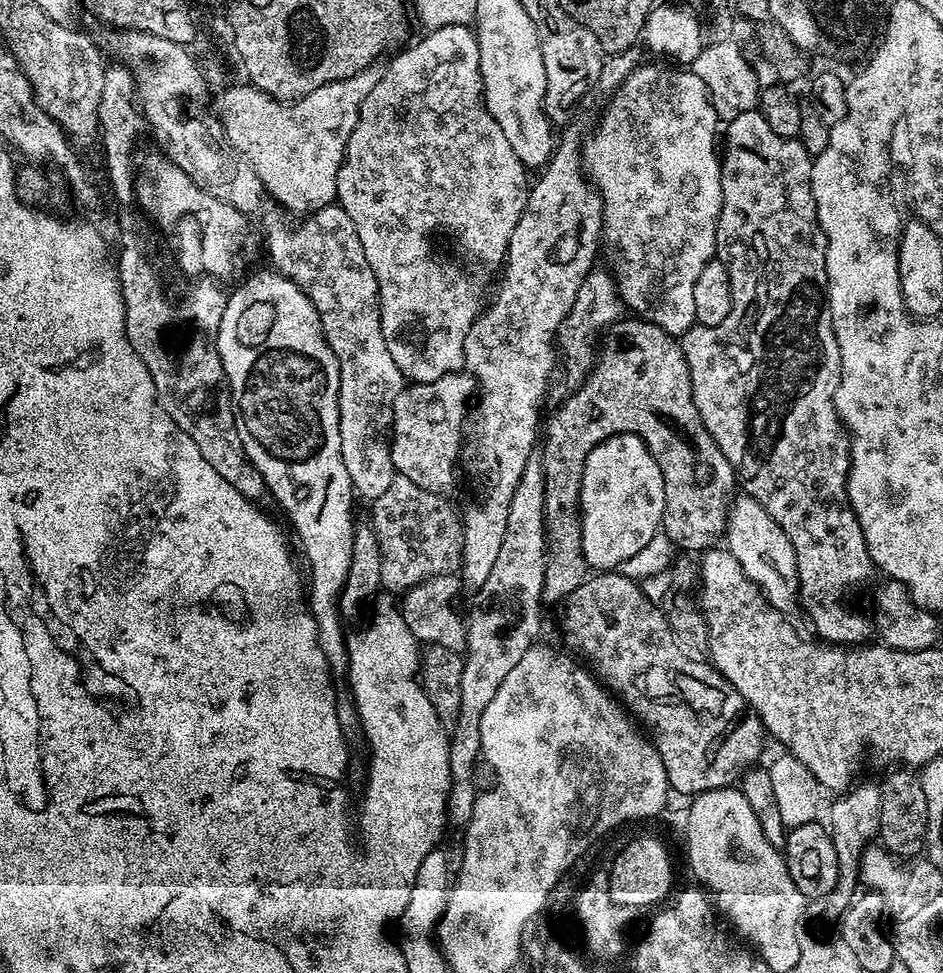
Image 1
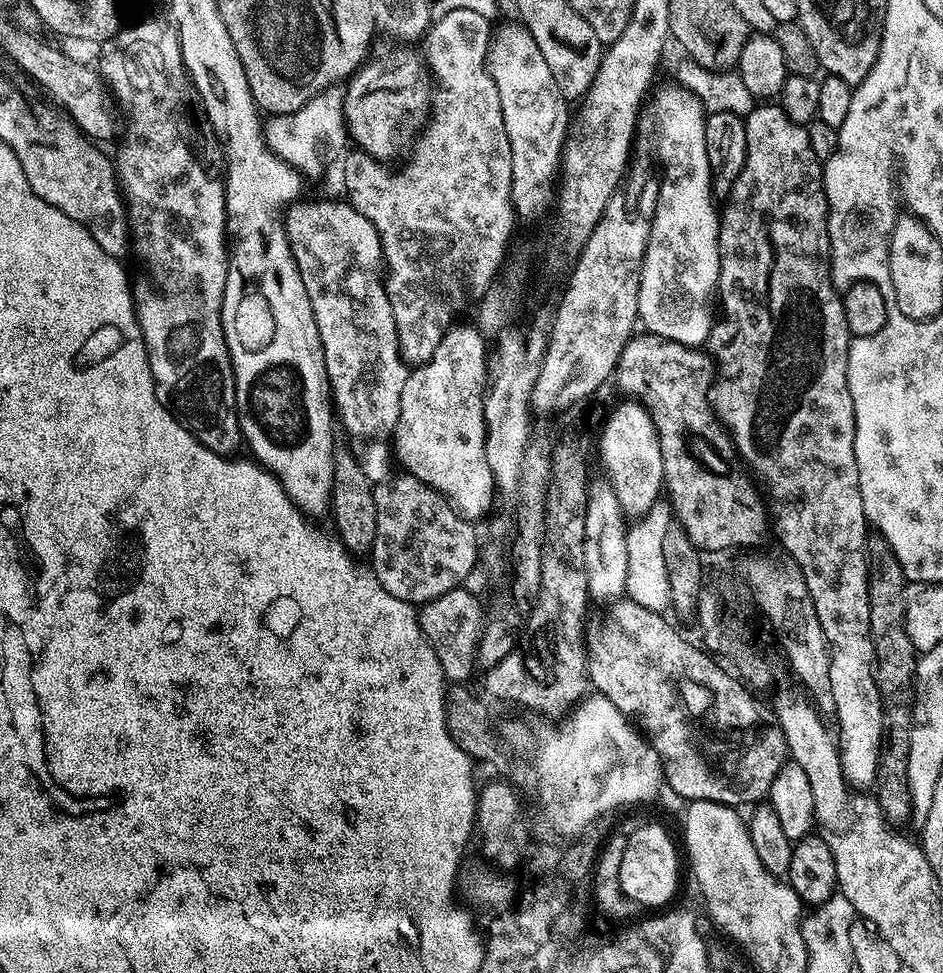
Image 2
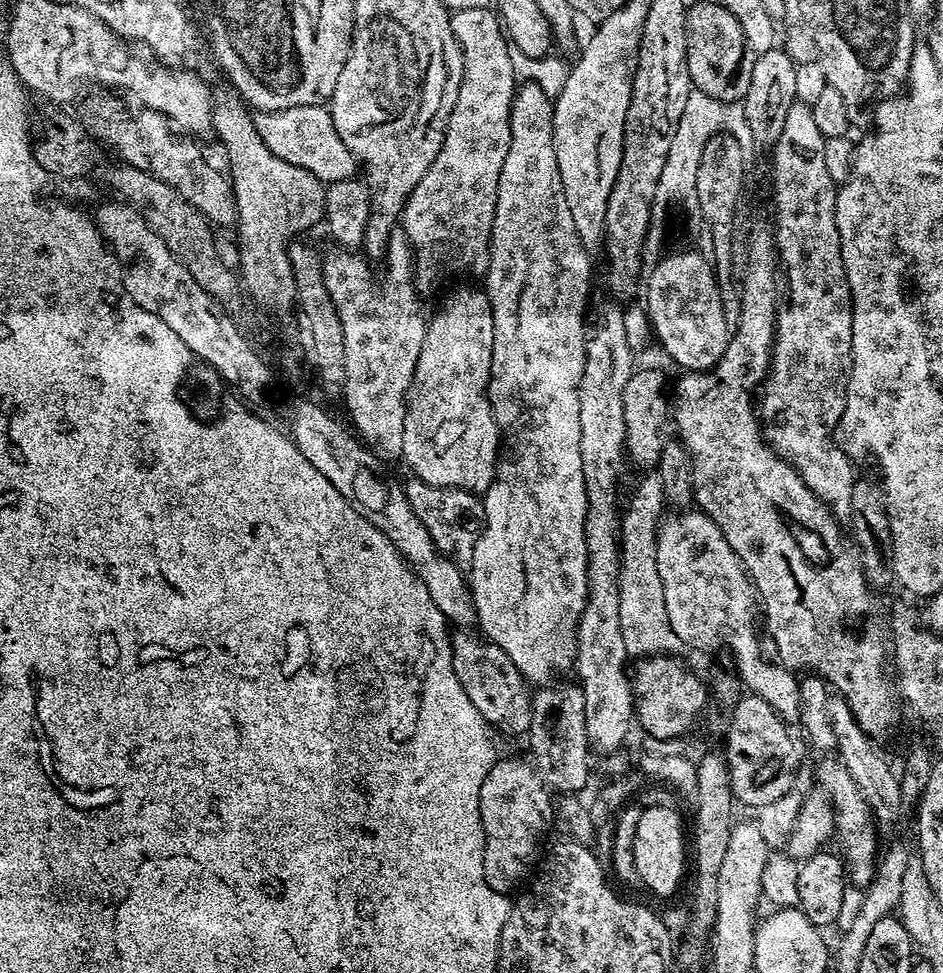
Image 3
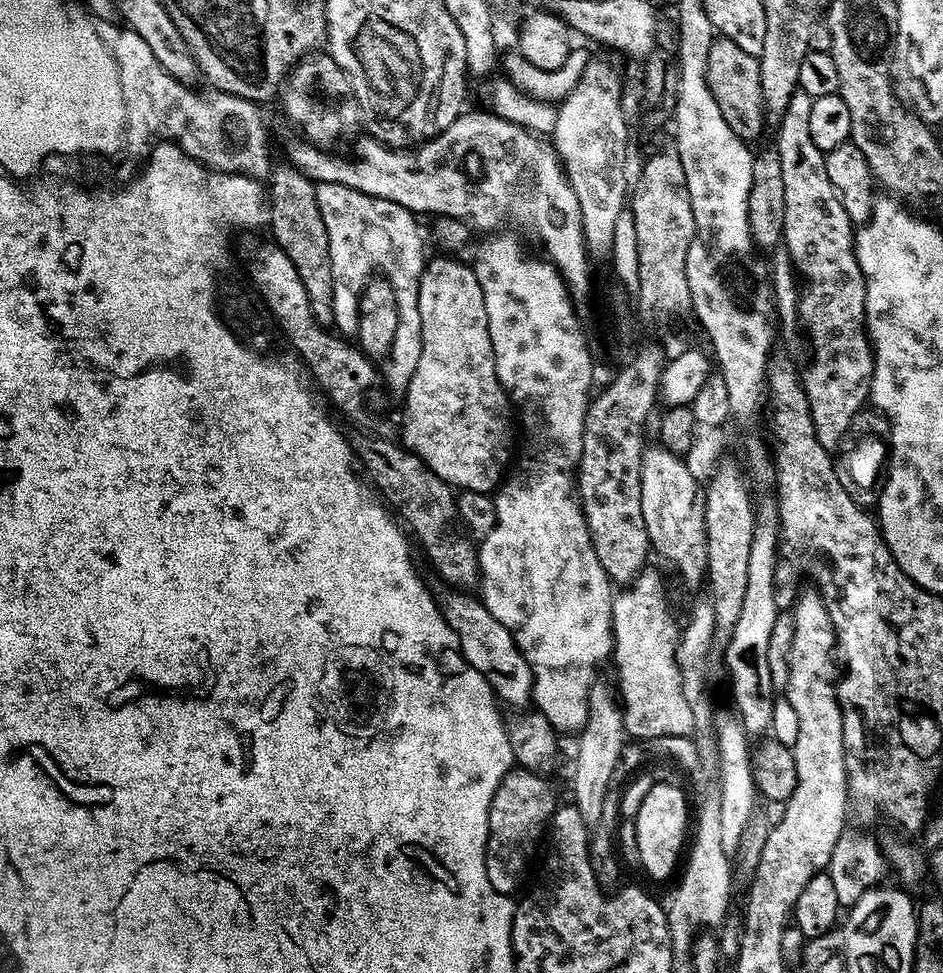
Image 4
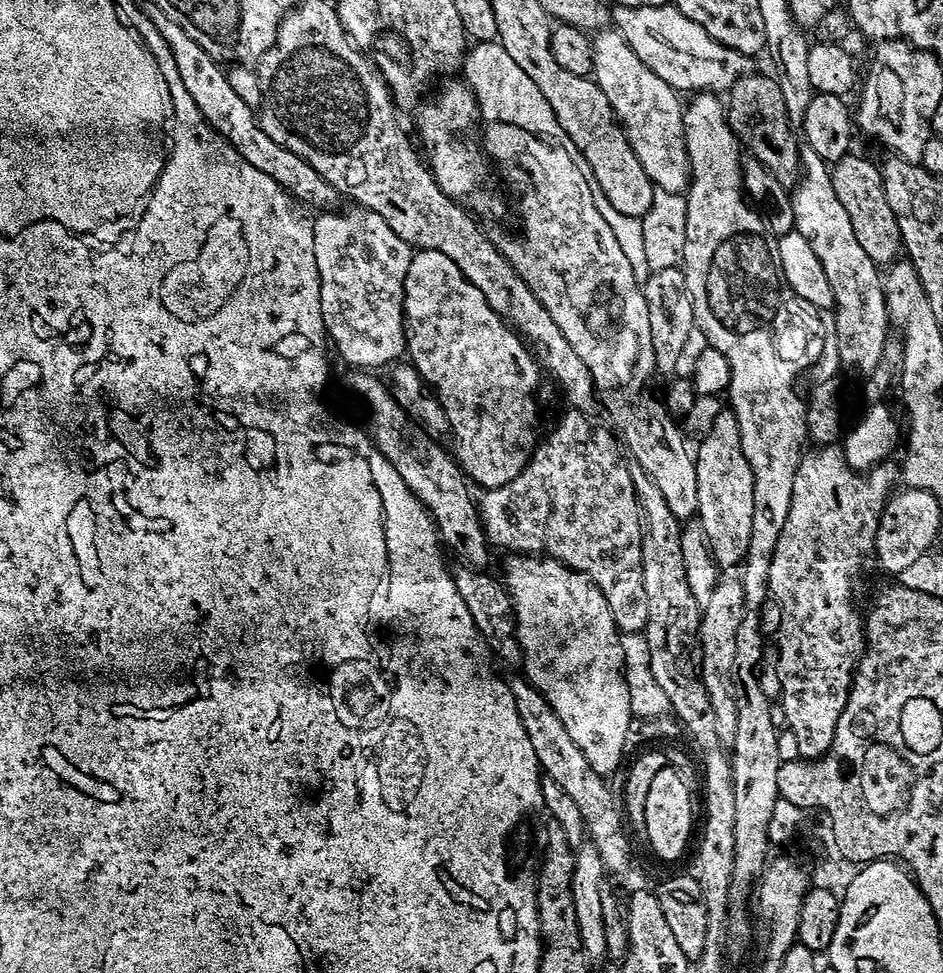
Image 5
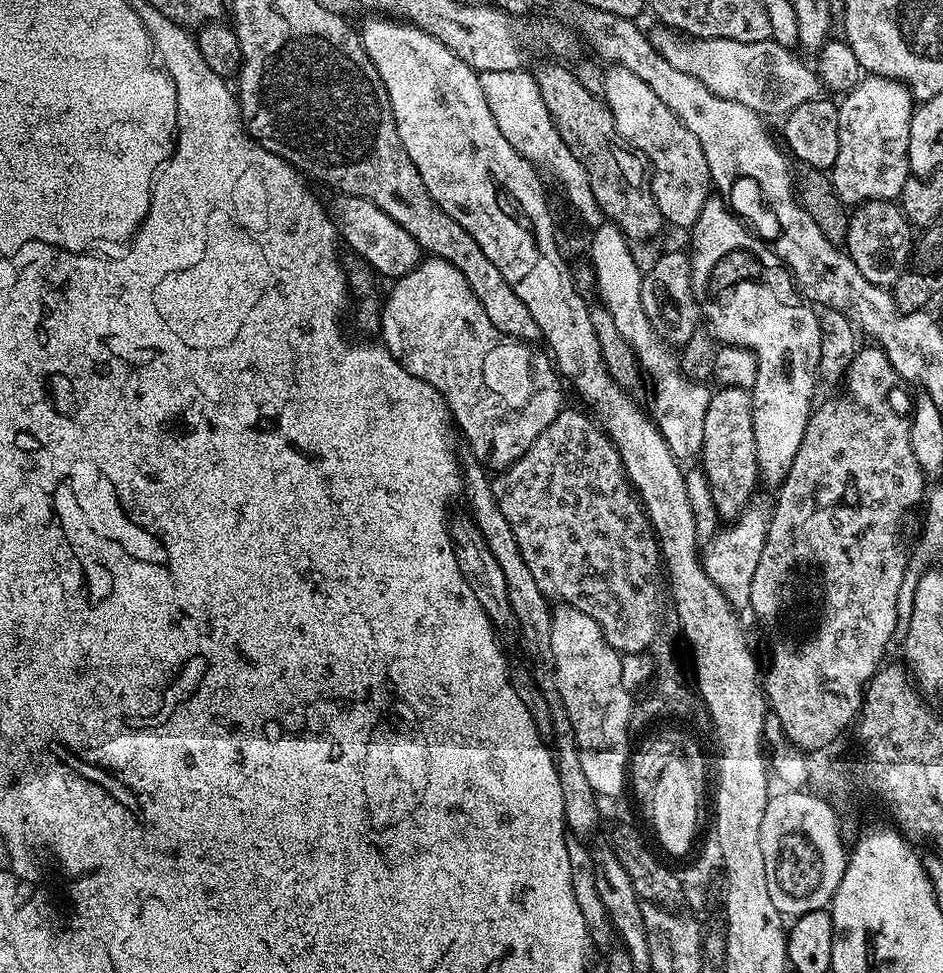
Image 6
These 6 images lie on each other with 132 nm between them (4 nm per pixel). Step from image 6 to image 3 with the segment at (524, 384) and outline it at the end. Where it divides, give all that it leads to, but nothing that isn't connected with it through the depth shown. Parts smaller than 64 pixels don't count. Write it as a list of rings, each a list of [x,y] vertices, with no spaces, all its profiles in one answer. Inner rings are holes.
[[[460,288],[444,300],[436,317],[427,321],[422,350],[414,370],[408,398],[404,402],[404,429],[402,430],[403,463],[412,467],[415,479],[442,486],[461,488],[467,492],[483,494],[496,477],[496,462],[502,447],[500,427],[492,416],[488,401],[488,379],[494,350],[494,314],[487,291]]]

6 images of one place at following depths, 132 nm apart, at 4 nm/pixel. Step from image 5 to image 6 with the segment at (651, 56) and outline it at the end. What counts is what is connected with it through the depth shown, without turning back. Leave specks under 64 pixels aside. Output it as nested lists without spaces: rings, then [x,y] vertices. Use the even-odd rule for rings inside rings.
[[[656,26],[648,34],[651,44],[670,66],[698,78],[711,93],[740,102],[763,116],[786,116],[804,102],[817,99],[823,83],[812,67],[808,68],[791,49],[776,40],[735,42],[734,39],[684,39],[678,32]]]

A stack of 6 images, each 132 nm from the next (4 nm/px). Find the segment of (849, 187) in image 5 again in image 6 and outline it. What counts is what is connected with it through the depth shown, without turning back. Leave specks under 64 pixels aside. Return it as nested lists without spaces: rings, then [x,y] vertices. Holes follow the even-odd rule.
[[[867,200],[848,217],[846,254],[858,266],[862,278],[880,288],[891,289],[912,256],[914,243],[913,225],[899,203],[891,200]]]

